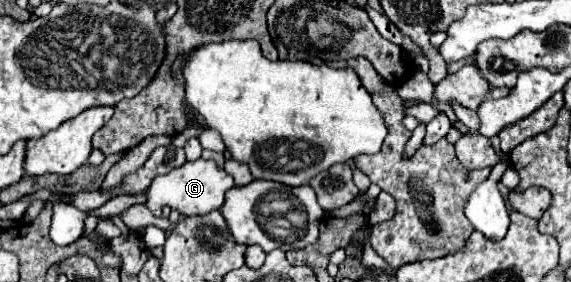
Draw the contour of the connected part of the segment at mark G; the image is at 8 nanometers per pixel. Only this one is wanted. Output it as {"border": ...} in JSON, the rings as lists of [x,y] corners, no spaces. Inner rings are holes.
{"border":[[[198,158],[196,162],[186,162],[184,166],[156,176],[146,190],[146,206],[154,216],[162,216],[162,208],[174,208],[184,216],[194,216],[194,214],[206,214],[214,208],[220,208],[224,204],[224,194],[234,186],[232,176],[228,176],[224,170],[218,170],[214,162]]]}

